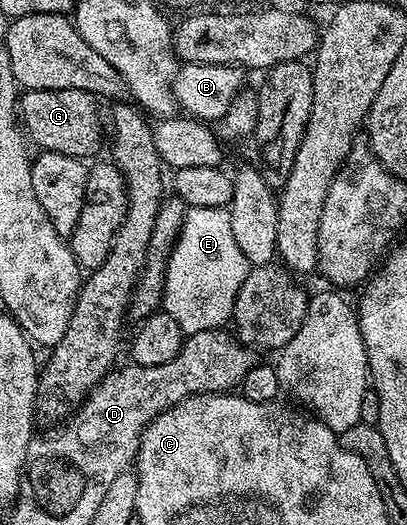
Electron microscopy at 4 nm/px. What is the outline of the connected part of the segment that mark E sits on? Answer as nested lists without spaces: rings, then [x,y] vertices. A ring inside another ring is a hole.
[[[188,207],[184,224],[164,276],[163,310],[184,330],[185,336],[223,328],[232,318],[234,301],[250,264],[234,242],[227,207]]]

